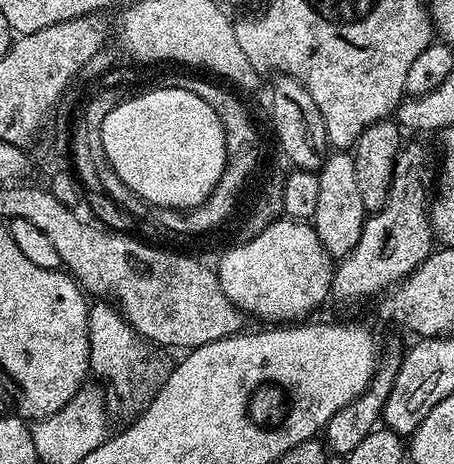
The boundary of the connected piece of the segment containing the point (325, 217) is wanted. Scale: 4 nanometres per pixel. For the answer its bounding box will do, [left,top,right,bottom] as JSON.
[314,150,366,258]

